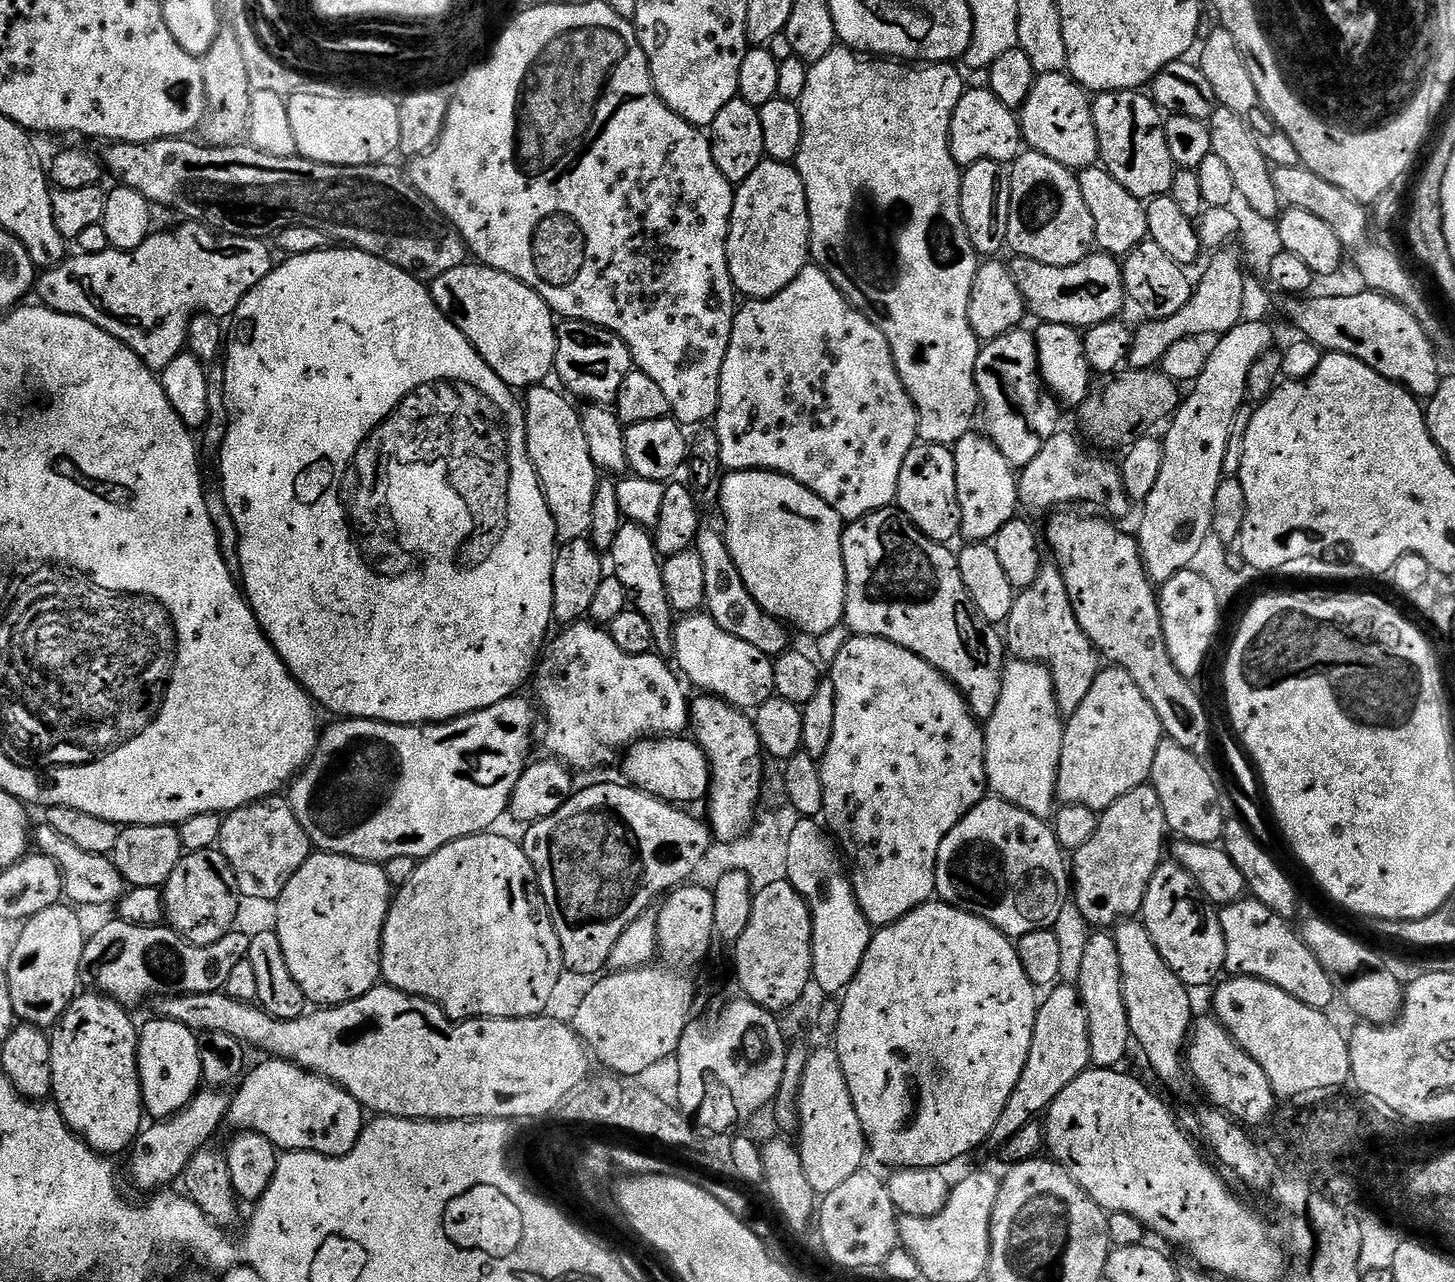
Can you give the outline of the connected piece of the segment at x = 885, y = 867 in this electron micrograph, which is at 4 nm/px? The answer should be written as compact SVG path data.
M849 635L846 646L838 650L836 659L831 661L830 668L832 668L830 679L836 695L834 698L834 736L830 738L830 746L823 760L819 761L822 798L824 799L822 820L846 857L846 864L850 869L852 893L864 917L873 926L893 924L918 906L929 903L936 896L936 859L938 846L942 846L942 838L946 838L946 834L950 834L950 830L954 830L954 826L958 826L958 822L962 822L965 814L980 800L985 799L989 791L990 785L984 761L986 732L981 721L972 715L972 710L965 702L964 695L951 680L945 678L934 666L918 658L918 654L894 642L877 636Z

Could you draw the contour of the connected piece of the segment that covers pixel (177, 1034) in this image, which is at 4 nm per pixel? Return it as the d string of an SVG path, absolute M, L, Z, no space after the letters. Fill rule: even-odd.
M152 1018L148 1025L139 1029L138 1042L138 1070L140 1071L140 1085L144 1095L144 1111L149 1117L163 1118L172 1116L183 1108L202 1088L202 1062L198 1058L197 1033L173 1020Z

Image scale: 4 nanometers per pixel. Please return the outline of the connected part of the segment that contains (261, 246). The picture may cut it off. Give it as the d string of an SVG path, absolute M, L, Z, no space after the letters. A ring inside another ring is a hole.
M184 222L173 232L153 231L142 246L129 252L110 246L98 254L69 255L57 268L45 268L39 273L34 292L40 295L39 303L43 307L94 322L94 326L130 346L151 372L159 374L185 351L188 327L198 313L208 312L217 318L231 317L242 298L246 298L246 294L272 271L270 252L269 245L255 236L226 236L203 224Z

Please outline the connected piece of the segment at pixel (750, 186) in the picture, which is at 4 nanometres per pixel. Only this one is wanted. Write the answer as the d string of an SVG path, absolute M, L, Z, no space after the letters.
M765 159L735 189L732 198L732 217L728 223L728 269L732 287L741 297L753 300L768 300L777 296L809 263L810 218L806 190L802 178L791 163Z

